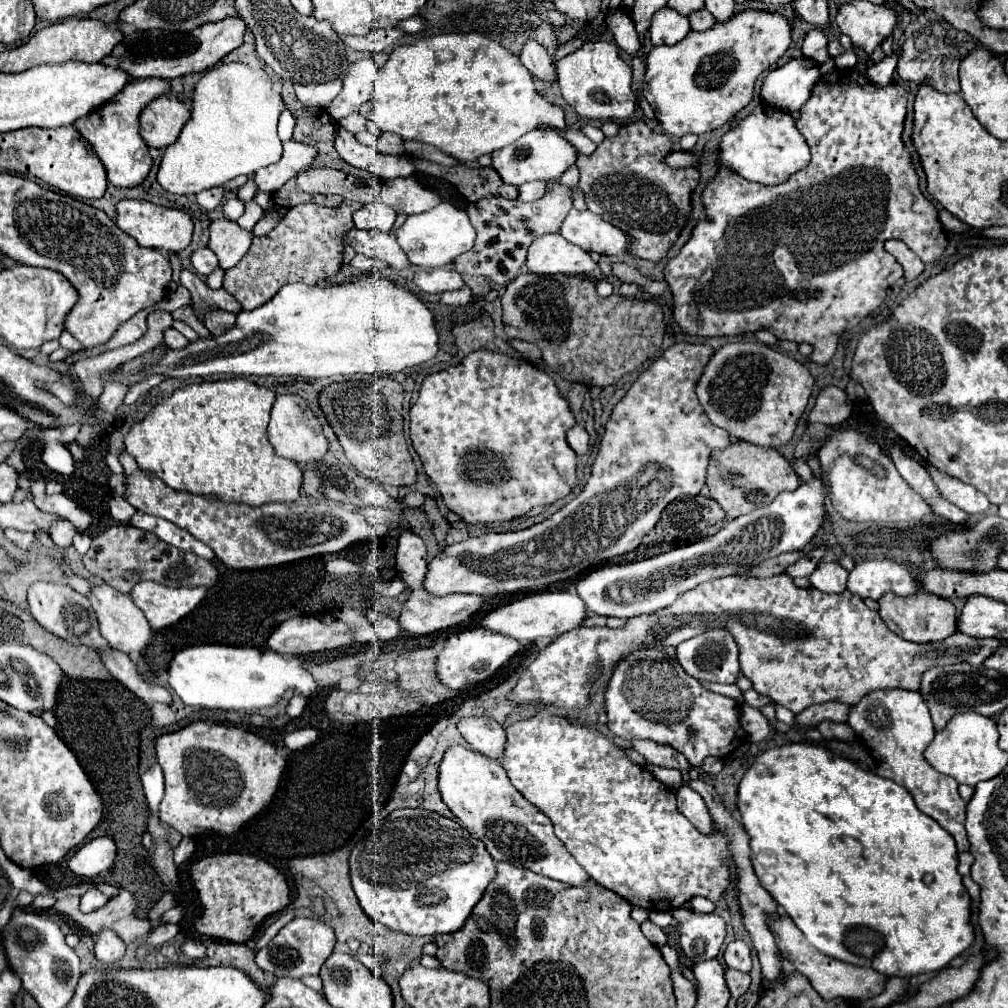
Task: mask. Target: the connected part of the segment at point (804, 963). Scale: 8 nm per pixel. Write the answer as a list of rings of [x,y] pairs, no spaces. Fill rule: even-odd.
[[[782,916],[778,920],[770,920],[770,930],[774,932],[774,938],[776,938],[776,944],[780,948],[780,954],[786,960],[792,962],[792,966],[796,968],[796,972],[800,972],[802,976],[806,976],[810,980],[810,984],[814,986],[814,990],[818,990],[818,994],[824,1000],[846,998],[848,1002],[854,1002],[856,1004],[856,1002],[874,998],[874,996],[878,996],[878,994],[884,992],[888,976],[884,976],[880,972],[874,972],[872,968],[858,968],[858,966],[840,962],[836,958],[830,958],[830,956],[818,952],[818,948],[814,948],[804,938],[804,934],[796,928],[796,924],[788,916]]]

